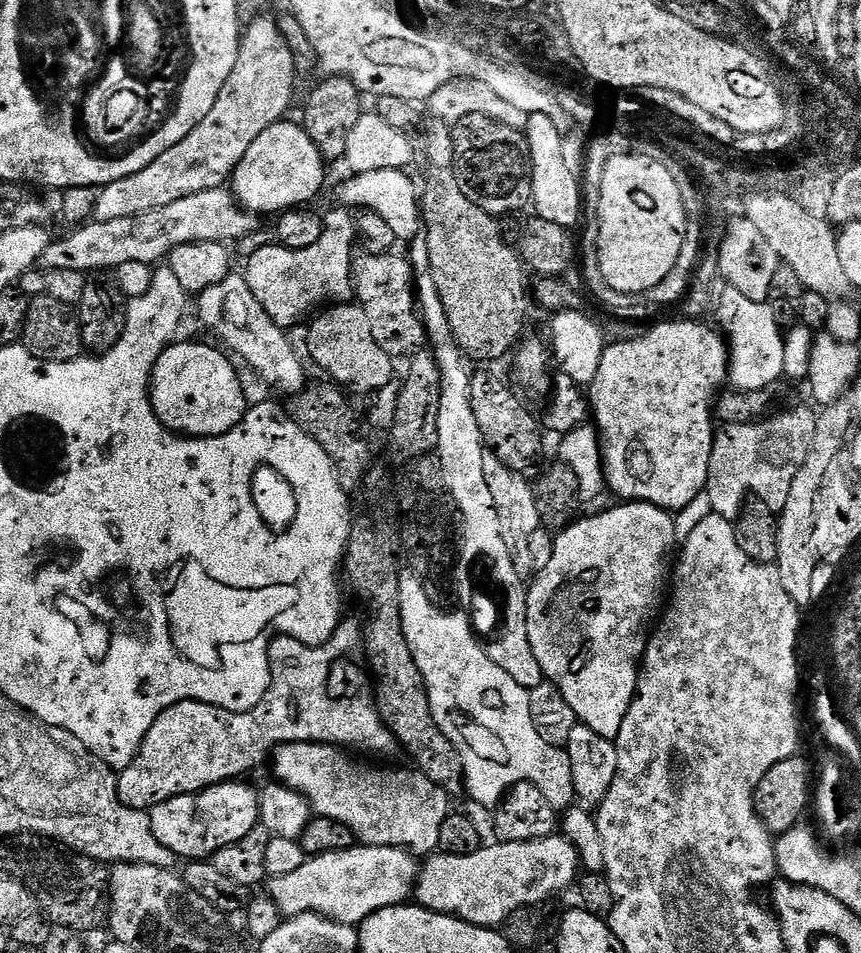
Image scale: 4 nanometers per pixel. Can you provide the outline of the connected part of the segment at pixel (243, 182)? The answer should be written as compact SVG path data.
M281 122L262 130L232 172L230 191L243 211L279 214L308 206L324 184L323 157L299 123Z

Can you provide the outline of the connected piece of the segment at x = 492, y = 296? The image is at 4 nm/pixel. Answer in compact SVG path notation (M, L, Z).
M444 126L436 127L440 128L428 132L428 185L422 188L422 224L428 241L429 274L444 300L444 310L457 345L473 363L492 362L511 350L524 328L526 270L519 253L504 241L500 233L501 221L474 206L474 202L462 194L456 181L456 169L452 166L452 132Z

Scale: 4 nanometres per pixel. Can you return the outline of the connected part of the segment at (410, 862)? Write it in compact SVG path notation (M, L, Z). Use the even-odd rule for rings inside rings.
M353 846L345 852L331 852L321 856L305 859L294 874L282 874L271 881L266 889L267 895L285 917L307 916L315 914L325 916L328 920L336 920L339 924L359 926L367 916L372 916L383 908L392 908L395 904L405 903L413 895L418 875L418 860L413 853L402 848L386 846Z

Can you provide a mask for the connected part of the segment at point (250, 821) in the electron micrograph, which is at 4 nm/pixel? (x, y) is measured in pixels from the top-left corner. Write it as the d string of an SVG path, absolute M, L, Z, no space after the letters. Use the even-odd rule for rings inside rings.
M248 782L215 784L201 792L170 798L150 809L148 827L156 841L176 857L188 862L207 861L222 849L245 840L250 833L257 831L260 798L257 789L244 783Z

